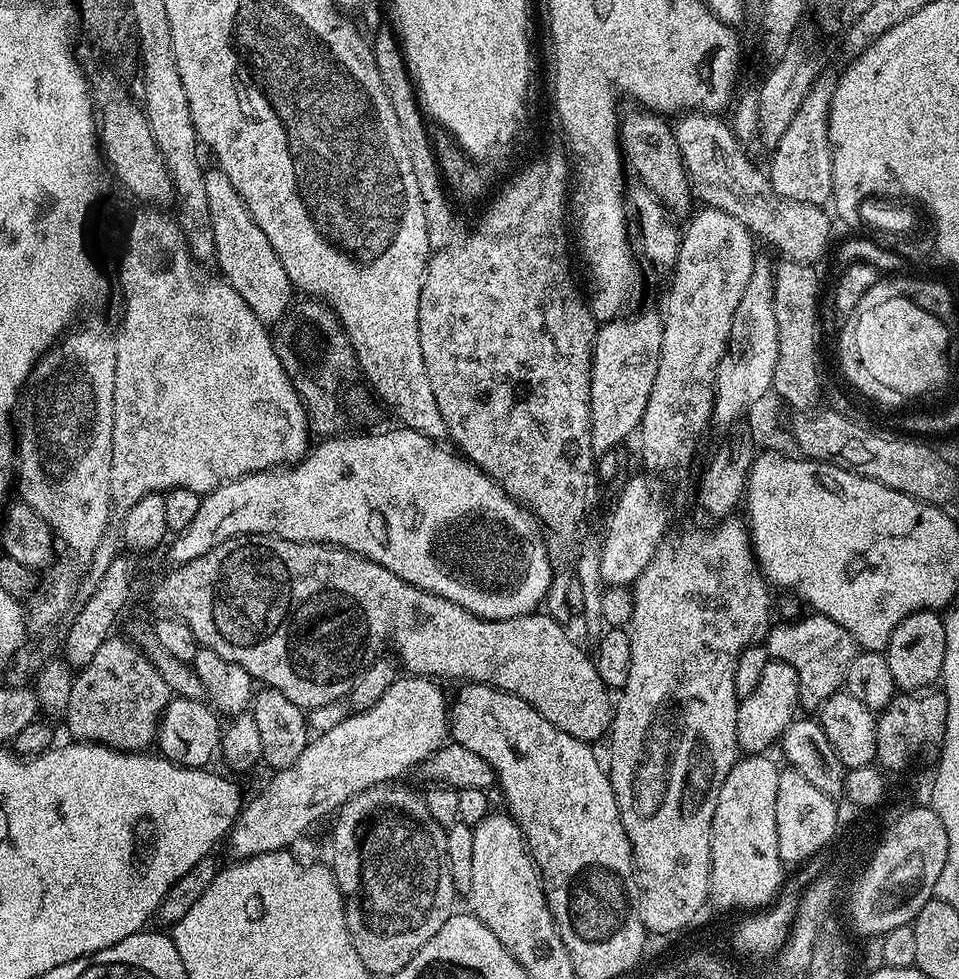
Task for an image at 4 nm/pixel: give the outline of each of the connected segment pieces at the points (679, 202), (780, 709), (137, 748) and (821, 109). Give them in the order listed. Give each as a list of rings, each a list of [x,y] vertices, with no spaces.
[[[632,106],[628,113],[625,111],[620,118],[622,156],[627,167],[636,171],[636,176],[640,179],[637,181],[649,188],[669,213],[687,217],[688,207],[694,204],[692,187],[688,185],[688,174],[682,162],[682,150],[678,150],[673,125],[664,120],[667,119],[663,115],[639,106]]]
[[[769,659],[766,670],[762,670],[762,682],[758,682],[754,694],[743,697],[738,704],[736,742],[739,751],[744,754],[767,753],[768,747],[771,744],[773,747],[793,720],[797,719],[799,708],[798,674],[794,674],[794,666]]]
[[[109,638],[98,646],[94,658],[75,673],[70,702],[66,713],[68,732],[73,741],[104,744],[107,748],[117,748],[119,752],[143,752],[153,747],[160,715],[168,705],[170,691],[158,670],[135,643]]]
[[[821,74],[814,86],[810,86],[810,94],[802,98],[802,106],[798,106],[798,114],[794,114],[790,126],[786,126],[786,134],[782,134],[776,147],[771,149],[772,161],[766,164],[768,181],[771,182],[773,190],[786,200],[824,206],[832,199],[832,143],[828,140],[828,115],[832,109],[833,87],[833,77]]]

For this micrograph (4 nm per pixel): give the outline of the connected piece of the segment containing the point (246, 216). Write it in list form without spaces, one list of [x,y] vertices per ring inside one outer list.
[[[219,170],[205,171],[205,180],[210,218],[213,220],[215,267],[220,267],[219,275],[233,290],[242,294],[242,302],[254,310],[265,326],[275,326],[294,303],[294,289],[286,269],[282,262],[278,262],[278,254],[274,254],[270,238],[262,234],[262,226],[254,222],[246,202],[238,190],[234,190],[234,182],[230,182],[230,178]]]

